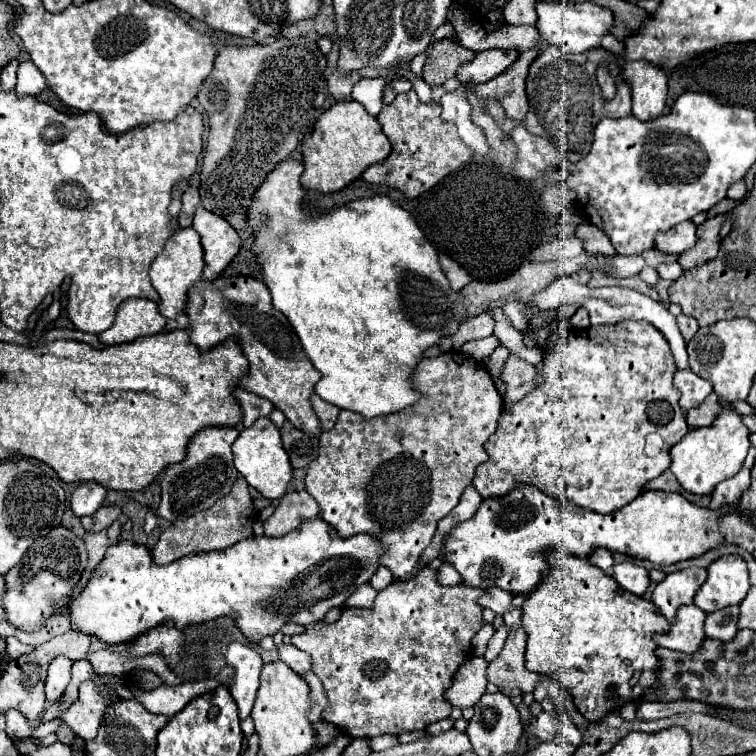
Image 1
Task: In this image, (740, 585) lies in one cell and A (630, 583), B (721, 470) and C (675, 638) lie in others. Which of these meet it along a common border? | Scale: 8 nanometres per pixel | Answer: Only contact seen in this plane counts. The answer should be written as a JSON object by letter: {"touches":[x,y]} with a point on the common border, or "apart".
{"A":"apart","B":"apart","C":{"touches":[699,607]}}

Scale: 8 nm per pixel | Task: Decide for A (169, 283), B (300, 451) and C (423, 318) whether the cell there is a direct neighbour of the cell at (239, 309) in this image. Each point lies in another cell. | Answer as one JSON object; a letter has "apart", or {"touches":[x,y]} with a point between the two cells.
{"A":{"touches":[187,294]},"B":{"touches":[301,429]},"C":{"touches":[294,332]}}

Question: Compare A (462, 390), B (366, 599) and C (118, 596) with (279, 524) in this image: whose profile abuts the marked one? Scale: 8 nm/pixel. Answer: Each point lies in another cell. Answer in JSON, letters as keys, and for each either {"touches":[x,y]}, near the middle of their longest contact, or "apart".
{"A":{"touches":[314,499]},"B":"apart","C":{"touches":[291,530]}}

